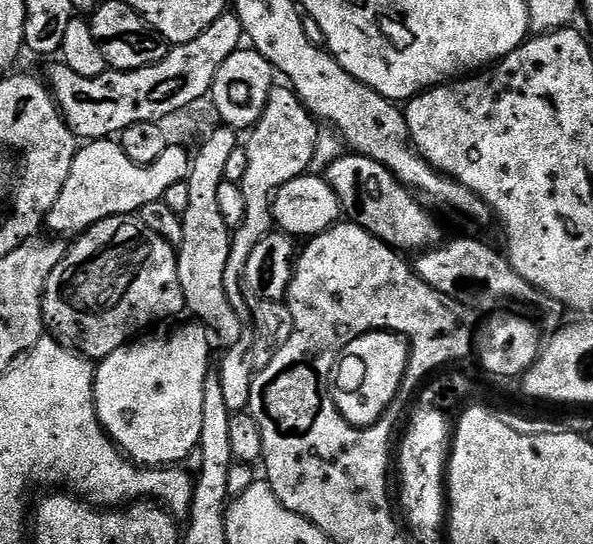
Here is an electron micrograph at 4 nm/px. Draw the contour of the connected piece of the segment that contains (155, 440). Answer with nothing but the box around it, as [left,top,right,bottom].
[94,323,212,466]

